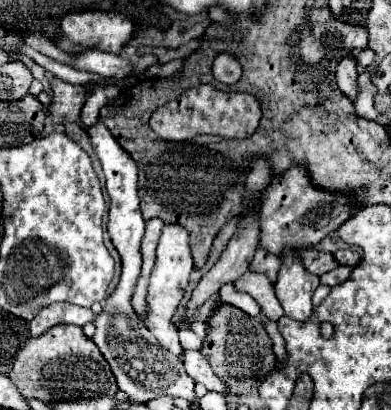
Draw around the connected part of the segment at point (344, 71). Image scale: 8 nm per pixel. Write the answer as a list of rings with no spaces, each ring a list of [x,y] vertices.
[[[342,57],[338,63],[338,69],[336,69],[336,83],[338,83],[338,89],[350,99],[354,99],[354,95],[356,95],[356,79],[358,79],[356,59]]]

